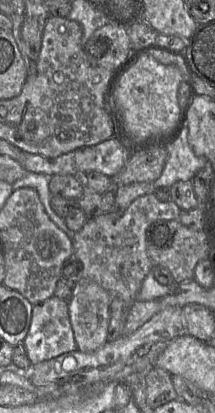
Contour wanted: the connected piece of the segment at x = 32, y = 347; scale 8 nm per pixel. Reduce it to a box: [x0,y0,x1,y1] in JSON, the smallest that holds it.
[23,296,77,365]

